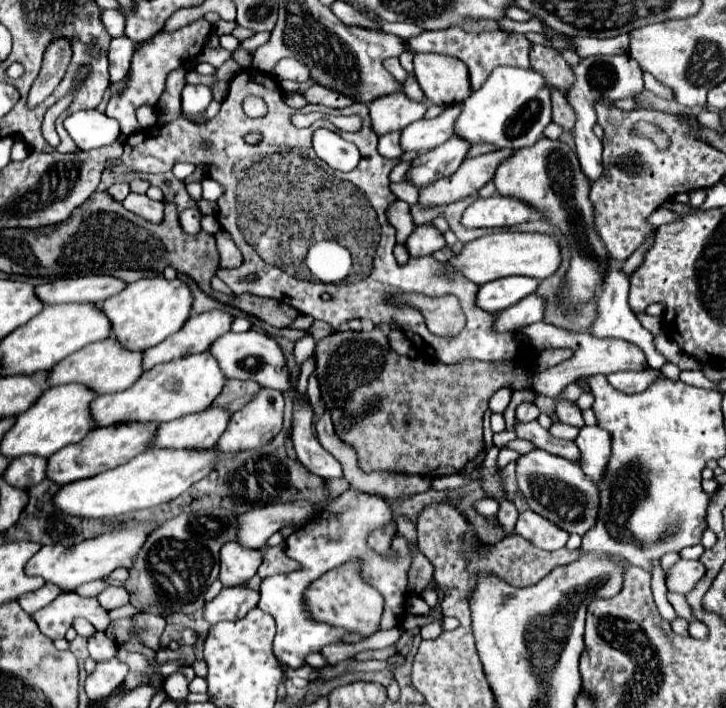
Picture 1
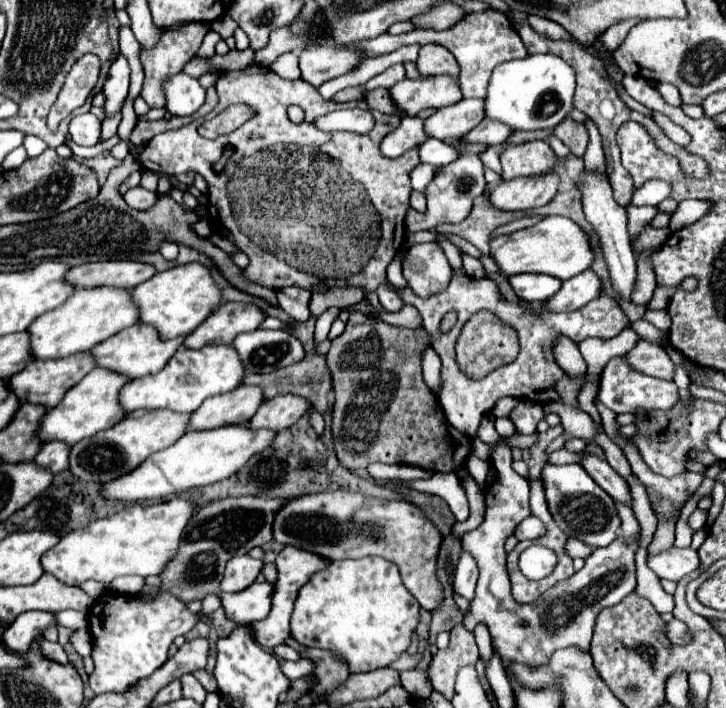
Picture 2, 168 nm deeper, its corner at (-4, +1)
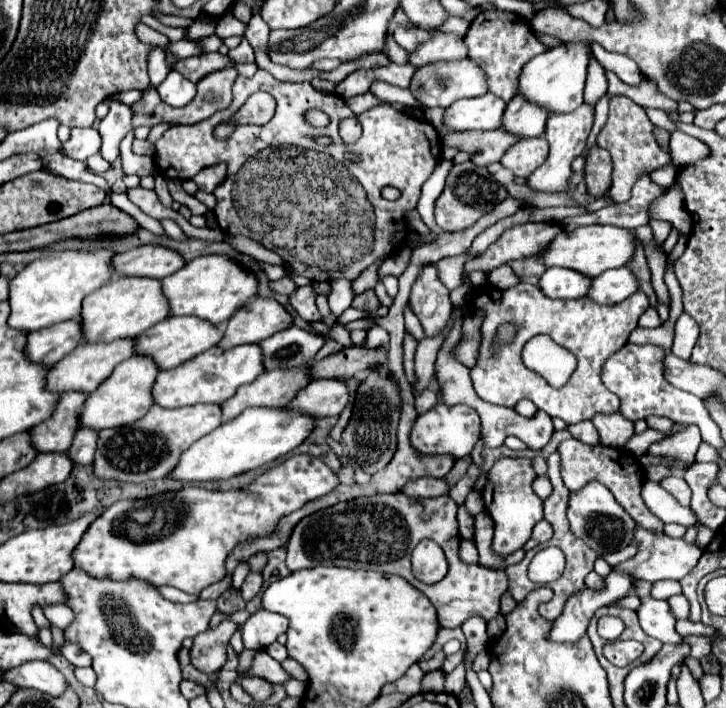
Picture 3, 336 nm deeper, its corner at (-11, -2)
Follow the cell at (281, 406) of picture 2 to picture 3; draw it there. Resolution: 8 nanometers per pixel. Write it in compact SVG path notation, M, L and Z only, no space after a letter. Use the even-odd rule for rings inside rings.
M314 380L290 402L290 410L308 412L314 418L338 416L350 400L350 392L344 380Z

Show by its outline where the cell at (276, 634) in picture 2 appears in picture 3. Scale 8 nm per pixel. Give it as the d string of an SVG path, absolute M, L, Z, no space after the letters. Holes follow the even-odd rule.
M259 610L252 614L248 622L242 626L242 642L248 650L264 650L280 634L284 634L288 628L288 618L282 618L280 614Z

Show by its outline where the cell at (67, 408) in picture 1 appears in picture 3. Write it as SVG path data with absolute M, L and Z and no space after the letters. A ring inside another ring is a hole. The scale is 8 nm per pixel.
M146 354L132 356L120 362L120 366L116 366L116 370L112 372L112 378L102 382L96 392L88 394L86 404L80 410L80 424L86 428L102 430L102 428L116 428L116 426L126 426L136 422L154 404L152 386L156 382L158 372L160 368L156 368L156 362L152 362L152 358L148 358Z

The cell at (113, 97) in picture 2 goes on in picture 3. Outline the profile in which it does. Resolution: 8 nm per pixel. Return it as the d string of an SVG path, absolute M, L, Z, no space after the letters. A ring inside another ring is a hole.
M110 102L110 112L100 122L100 136L102 136L100 154L104 160L114 162L118 158L120 154L118 146L122 138L132 130L130 118L132 118L130 106L120 102Z

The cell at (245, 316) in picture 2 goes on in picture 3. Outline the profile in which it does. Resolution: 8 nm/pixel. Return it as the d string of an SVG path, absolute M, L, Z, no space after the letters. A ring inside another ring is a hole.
M252 298L246 306L242 306L234 318L224 326L224 338L220 340L220 348L234 348L242 344L262 342L272 334L292 326L292 314L274 298Z

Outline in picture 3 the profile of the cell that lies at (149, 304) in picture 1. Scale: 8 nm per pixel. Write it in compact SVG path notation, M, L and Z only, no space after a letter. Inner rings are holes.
M222 254L194 258L182 270L162 280L166 298L170 300L172 316L198 316L212 324L222 324L232 318L250 298L258 296L258 278L254 272L240 266L236 260Z

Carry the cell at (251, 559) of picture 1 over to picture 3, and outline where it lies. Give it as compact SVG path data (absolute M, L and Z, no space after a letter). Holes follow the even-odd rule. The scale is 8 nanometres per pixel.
M250 572L244 580L244 584L242 584L242 590L240 590L244 600L246 602L252 600L260 590L262 590L262 574L260 572Z

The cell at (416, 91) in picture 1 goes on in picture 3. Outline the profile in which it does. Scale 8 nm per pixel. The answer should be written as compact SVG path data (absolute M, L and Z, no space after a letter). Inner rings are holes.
M388 34L388 42L386 42L386 48L384 48L384 50L392 56L392 62L398 62L398 64L408 62L408 60L406 60L406 50L396 44L396 40L394 40L392 34Z

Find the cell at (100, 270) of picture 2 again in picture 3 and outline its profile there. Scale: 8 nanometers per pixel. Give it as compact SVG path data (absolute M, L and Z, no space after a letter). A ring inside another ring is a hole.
M144 244L138 248L126 250L114 258L116 274L148 276L158 280L178 272L184 264L186 262L180 252L158 244Z

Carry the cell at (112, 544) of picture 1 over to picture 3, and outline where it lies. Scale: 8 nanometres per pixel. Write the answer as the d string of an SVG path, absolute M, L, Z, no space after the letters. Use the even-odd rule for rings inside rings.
M302 454L260 474L240 490L188 486L142 500L120 500L98 516L82 536L74 550L74 562L94 578L126 580L136 576L154 586L174 586L198 596L206 586L226 576L226 558L238 544L260 536L268 538L282 516L328 494L338 484L338 476L320 458Z

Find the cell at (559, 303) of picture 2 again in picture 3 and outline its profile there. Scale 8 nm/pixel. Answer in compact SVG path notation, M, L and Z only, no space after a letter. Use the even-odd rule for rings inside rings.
M630 268L606 270L592 280L588 296L598 304L618 304L620 300L638 292L638 276Z

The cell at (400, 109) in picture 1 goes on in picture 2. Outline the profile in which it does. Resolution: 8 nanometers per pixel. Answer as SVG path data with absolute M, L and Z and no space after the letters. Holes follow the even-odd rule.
M419 77L419 79L403 79L389 89L393 95L393 103L405 117L415 117L423 109L439 109L453 105L463 99L461 89L451 77Z

